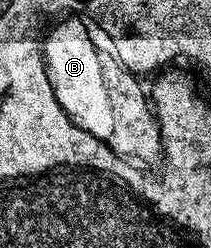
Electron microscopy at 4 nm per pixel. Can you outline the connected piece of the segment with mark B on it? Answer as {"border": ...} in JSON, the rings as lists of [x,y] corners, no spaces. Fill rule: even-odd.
{"border":[[[68,16],[55,24],[58,25],[42,42],[53,94],[77,127],[83,128],[97,139],[109,141],[113,129],[113,113],[104,87],[101,53],[98,54],[86,28],[87,23],[81,17]]]}

